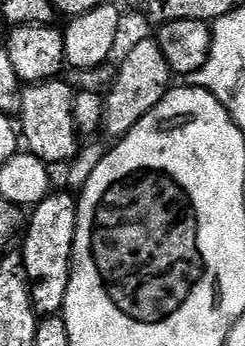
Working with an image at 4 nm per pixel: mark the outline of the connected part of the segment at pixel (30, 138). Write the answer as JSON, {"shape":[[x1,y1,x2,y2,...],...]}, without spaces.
{"shape":[[60,77,33,83,21,90,18,127,22,132,22,143,27,154,38,157,49,165,68,163,75,157,82,139,74,121,73,98,74,90,71,85]]}

